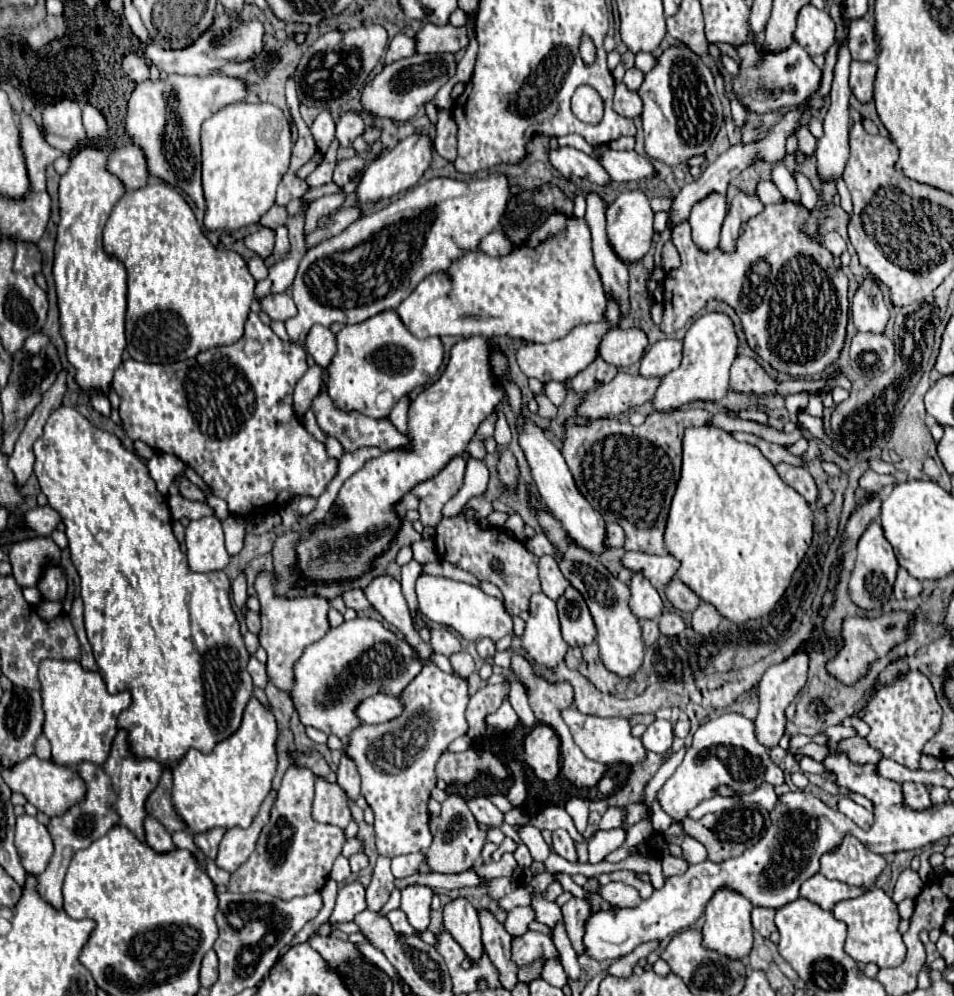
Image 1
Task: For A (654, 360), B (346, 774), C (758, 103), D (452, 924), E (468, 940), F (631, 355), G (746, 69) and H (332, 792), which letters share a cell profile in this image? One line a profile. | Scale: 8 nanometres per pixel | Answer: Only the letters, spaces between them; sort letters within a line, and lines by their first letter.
A
B
C G
D E
F
H

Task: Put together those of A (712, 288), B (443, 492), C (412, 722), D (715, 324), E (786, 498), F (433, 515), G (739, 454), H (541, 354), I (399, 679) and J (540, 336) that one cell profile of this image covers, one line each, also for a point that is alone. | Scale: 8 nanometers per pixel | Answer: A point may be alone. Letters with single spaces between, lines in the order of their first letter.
A
B F
C
D
E G
H
I
J

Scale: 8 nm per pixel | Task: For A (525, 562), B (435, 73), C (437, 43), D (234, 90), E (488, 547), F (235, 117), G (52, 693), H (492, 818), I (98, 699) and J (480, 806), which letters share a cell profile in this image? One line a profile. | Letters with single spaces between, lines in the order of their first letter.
A E
B
C
D
F
G I
H J

